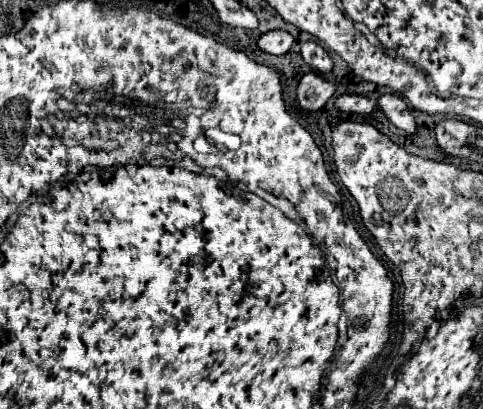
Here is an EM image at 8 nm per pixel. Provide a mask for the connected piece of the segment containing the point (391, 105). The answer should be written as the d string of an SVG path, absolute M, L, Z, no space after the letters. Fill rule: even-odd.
M384 94L384 96L378 98L378 102L380 102L382 112L388 116L388 120L394 126L398 126L400 130L404 130L408 134L414 134L416 132L416 120L414 120L408 104L400 96Z

